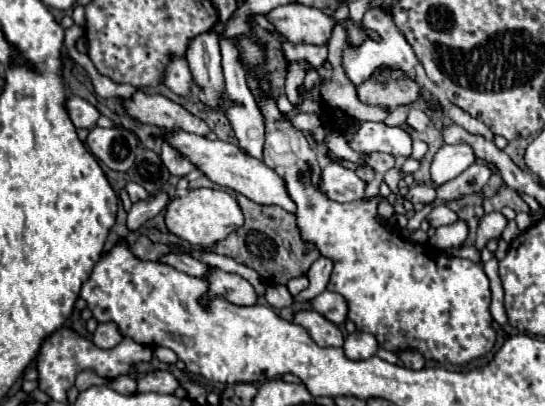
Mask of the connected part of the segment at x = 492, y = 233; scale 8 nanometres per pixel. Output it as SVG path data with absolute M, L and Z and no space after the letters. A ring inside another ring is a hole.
M498 211L486 213L484 217L480 217L480 221L478 221L478 231L476 231L476 233L478 233L476 245L482 249L490 239L498 239L498 237L502 235L506 223L508 223L508 219L506 219L502 213L498 213Z

